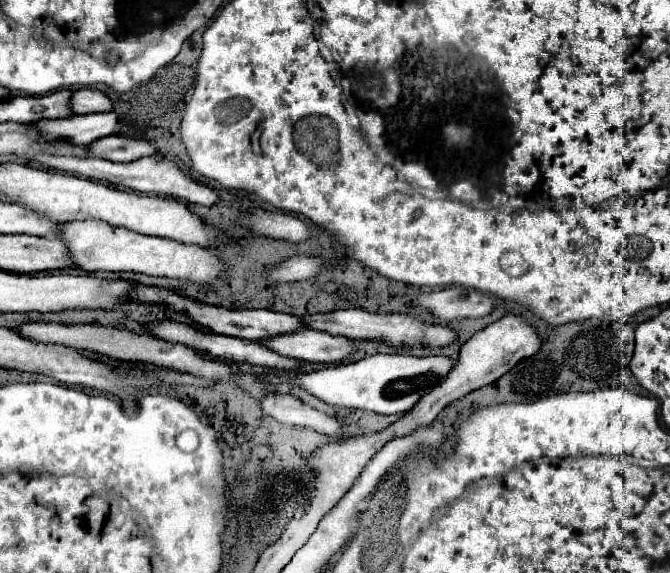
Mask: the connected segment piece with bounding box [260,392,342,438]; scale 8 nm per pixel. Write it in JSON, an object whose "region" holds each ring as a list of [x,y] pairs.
{"region":[[[268,392],[268,394],[264,394],[264,398],[260,398],[260,408],[264,414],[276,418],[282,424],[306,426],[306,428],[318,430],[326,436],[332,436],[332,438],[342,436],[340,434],[342,424],[336,418],[330,418],[324,412],[310,408],[308,404],[304,404],[302,400],[298,400],[292,394]]]}

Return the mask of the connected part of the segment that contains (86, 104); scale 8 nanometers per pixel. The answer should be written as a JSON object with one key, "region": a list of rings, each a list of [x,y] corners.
{"region":[[[92,88],[74,90],[70,98],[72,114],[94,114],[94,112],[110,112],[112,102],[106,94]]]}

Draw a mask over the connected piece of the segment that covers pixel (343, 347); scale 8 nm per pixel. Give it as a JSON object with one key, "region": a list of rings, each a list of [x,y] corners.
{"region":[[[302,328],[300,332],[292,334],[280,334],[268,338],[266,342],[258,342],[280,356],[304,362],[338,362],[346,354],[356,350],[354,342],[344,336],[330,336],[328,332],[318,332],[310,328]]]}

